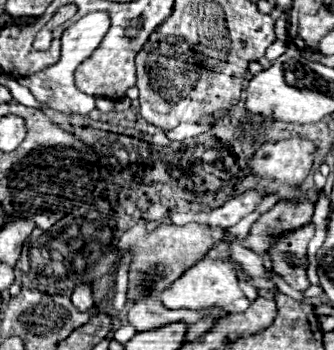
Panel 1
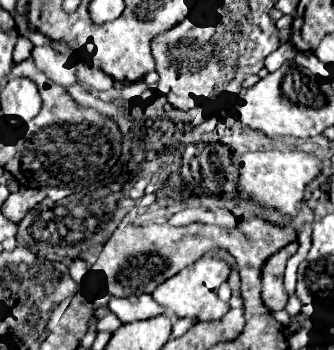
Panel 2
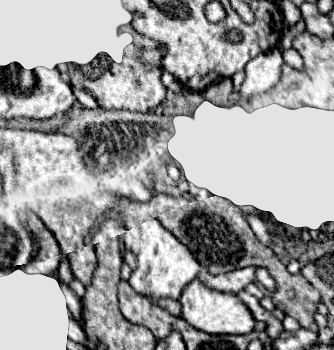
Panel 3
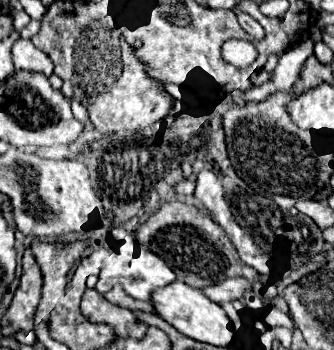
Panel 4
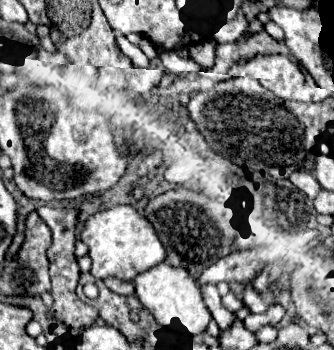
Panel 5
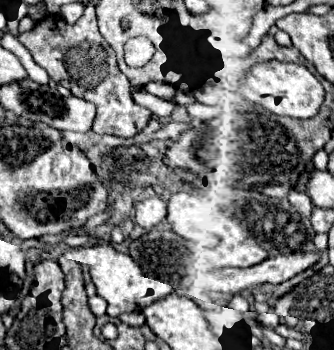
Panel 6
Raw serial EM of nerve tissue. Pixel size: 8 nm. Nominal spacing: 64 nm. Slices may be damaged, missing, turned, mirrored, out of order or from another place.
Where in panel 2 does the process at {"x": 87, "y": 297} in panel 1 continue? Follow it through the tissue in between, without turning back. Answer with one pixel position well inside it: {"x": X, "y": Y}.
{"x": 77, "y": 270}

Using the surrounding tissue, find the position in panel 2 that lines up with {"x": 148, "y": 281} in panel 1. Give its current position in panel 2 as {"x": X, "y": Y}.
{"x": 136, "y": 276}

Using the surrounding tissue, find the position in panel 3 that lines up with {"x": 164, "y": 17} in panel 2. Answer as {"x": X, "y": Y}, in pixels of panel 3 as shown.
{"x": 158, "y": 18}

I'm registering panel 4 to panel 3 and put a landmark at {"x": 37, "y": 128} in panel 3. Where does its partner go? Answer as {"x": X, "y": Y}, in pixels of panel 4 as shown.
{"x": 46, "y": 155}

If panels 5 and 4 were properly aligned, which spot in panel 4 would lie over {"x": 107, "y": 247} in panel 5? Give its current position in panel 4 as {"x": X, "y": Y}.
{"x": 111, "y": 267}

